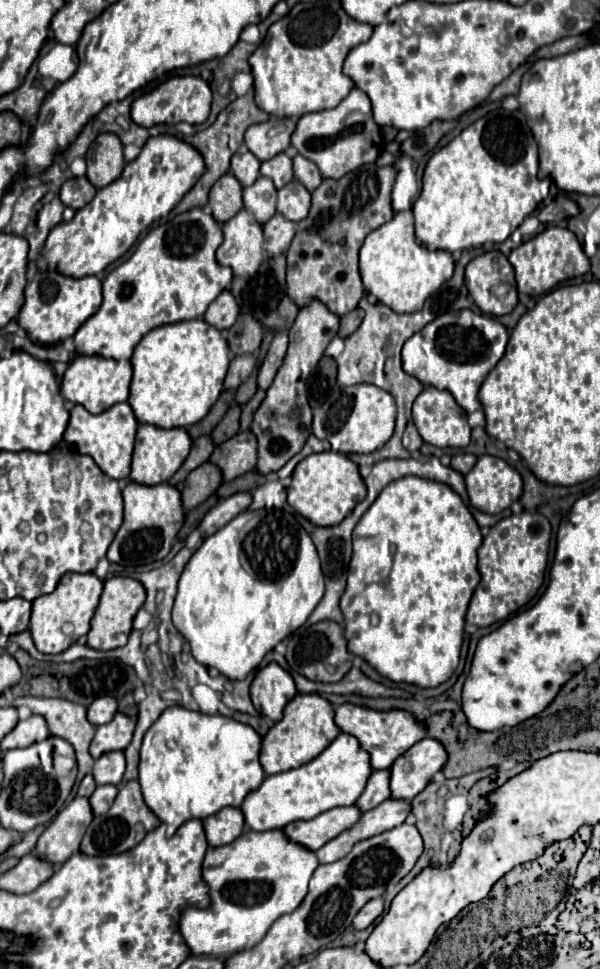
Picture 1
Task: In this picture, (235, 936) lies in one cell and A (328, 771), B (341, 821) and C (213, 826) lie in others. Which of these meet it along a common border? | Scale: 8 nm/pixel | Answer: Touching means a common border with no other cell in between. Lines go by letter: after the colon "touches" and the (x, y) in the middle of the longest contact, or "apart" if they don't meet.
A: touches (264, 830)
B: touches (296, 842)
C: touches (228, 842)

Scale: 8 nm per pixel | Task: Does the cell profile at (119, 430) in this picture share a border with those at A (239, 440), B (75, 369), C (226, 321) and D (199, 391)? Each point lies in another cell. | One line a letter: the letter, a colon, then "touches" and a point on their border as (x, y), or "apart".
A: apart
B: touches (99, 412)
C: apart
D: touches (133, 412)

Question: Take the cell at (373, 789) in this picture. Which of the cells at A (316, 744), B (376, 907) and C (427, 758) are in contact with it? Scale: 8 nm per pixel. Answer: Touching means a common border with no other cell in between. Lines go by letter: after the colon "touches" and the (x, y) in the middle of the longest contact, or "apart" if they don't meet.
A: apart
B: apart
C: touches (388, 782)

